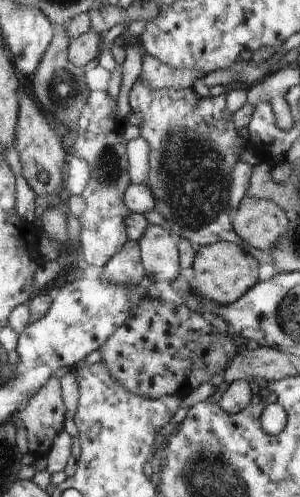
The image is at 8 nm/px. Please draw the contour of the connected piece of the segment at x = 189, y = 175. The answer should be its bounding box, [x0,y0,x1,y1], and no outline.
[129,80,273,265]

